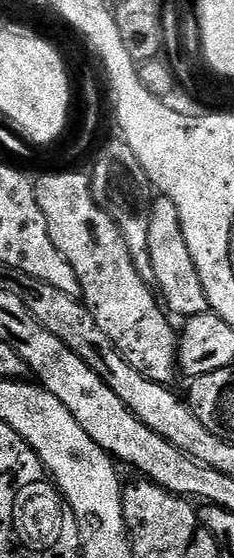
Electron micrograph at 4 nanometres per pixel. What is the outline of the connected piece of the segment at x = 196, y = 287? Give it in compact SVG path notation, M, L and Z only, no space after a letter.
M154 197L147 227L147 252L151 256L151 272L156 293L170 315L178 314L181 320L210 313L207 292L203 280L199 280L199 268L191 260L187 240L183 240L183 228L179 224L179 208L169 198Z

